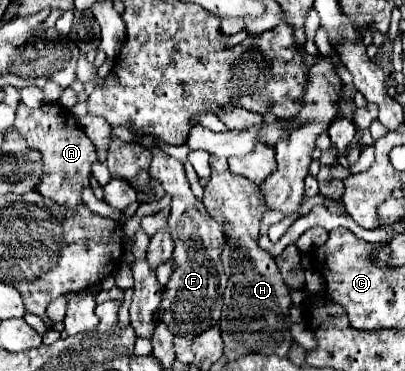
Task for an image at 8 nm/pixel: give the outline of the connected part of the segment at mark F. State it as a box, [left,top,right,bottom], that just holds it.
[150,147,226,339]

